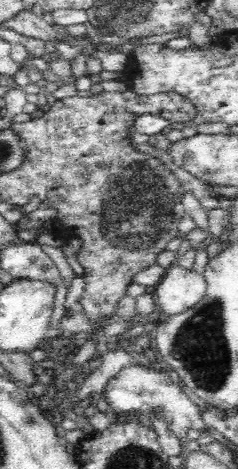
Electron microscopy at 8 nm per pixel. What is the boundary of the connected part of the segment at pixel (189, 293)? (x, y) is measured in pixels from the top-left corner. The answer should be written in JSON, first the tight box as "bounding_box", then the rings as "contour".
{"bounding_box":[151,263,205,318],"contour":[[[174,263],[165,270],[161,279],[151,290],[165,318],[195,305],[204,296],[205,289],[204,274]]]}

